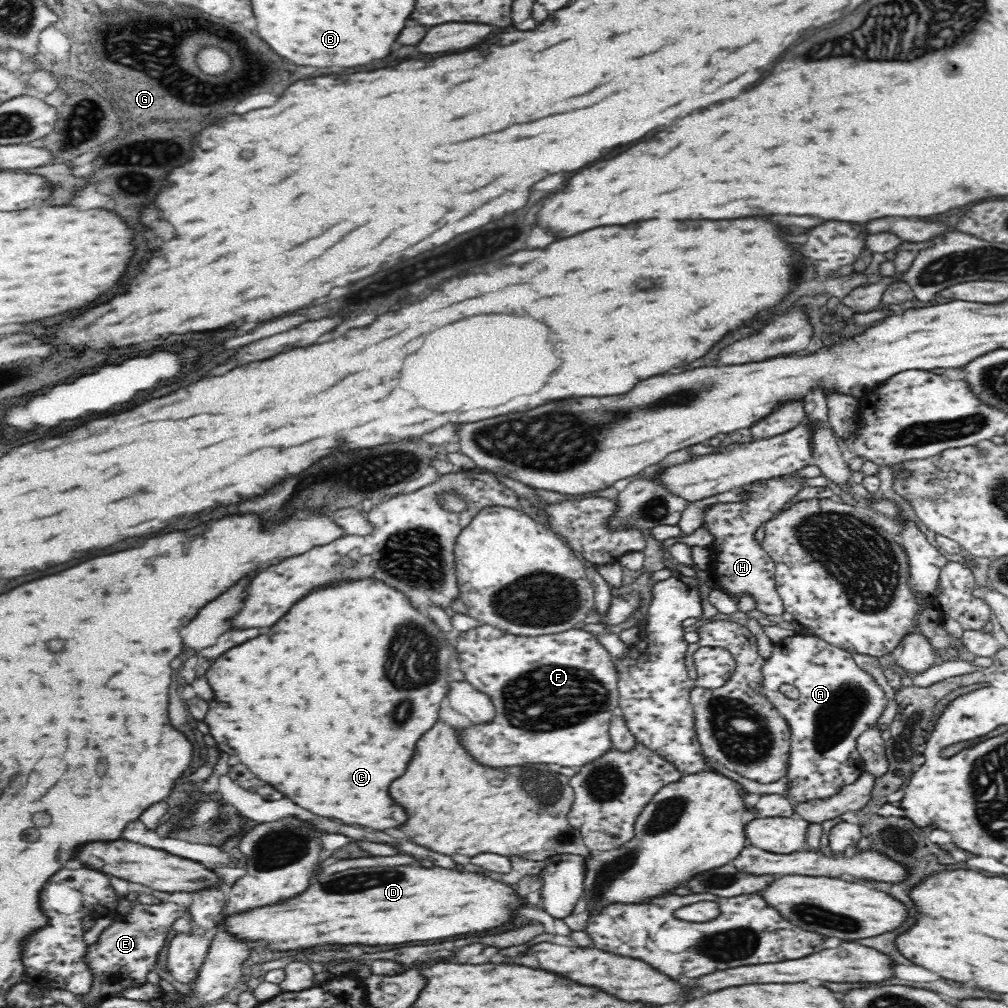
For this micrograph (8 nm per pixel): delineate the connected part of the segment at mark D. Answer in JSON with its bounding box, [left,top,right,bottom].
[221,866,524,952]

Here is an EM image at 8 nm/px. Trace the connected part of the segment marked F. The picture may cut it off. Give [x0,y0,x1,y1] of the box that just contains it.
[452,625,619,768]

